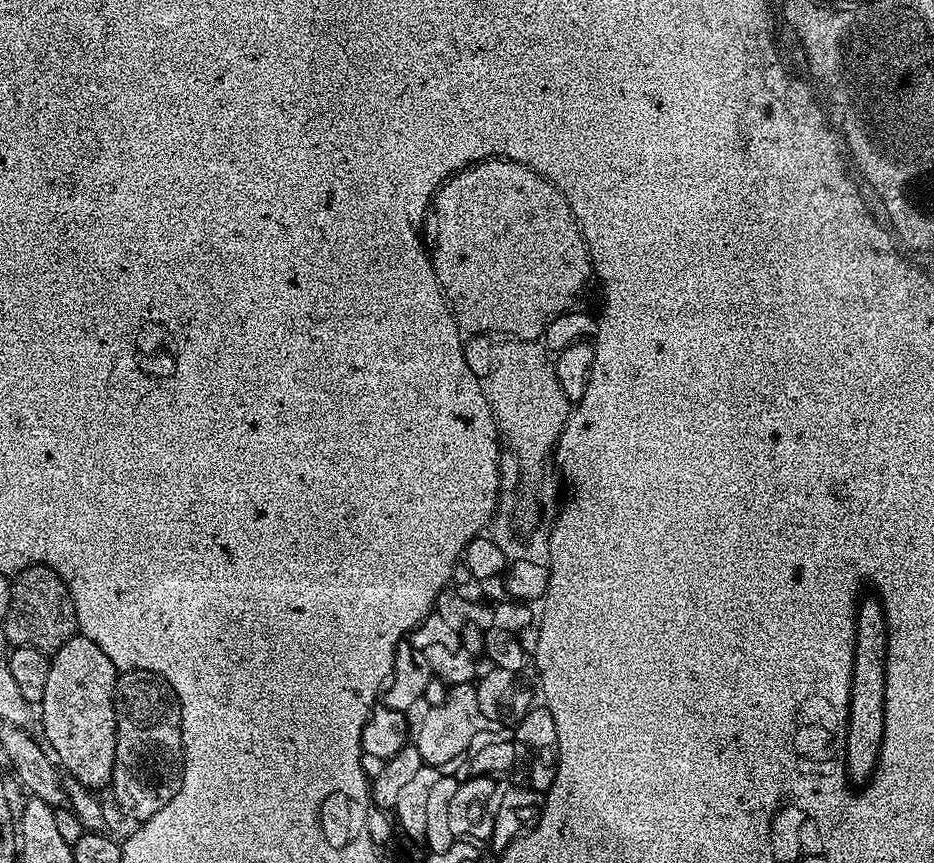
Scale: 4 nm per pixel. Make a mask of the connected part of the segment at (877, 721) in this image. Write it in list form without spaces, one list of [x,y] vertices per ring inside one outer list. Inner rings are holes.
[[[861,599],[856,606],[856,637],[854,638],[854,666],[850,682],[850,702],[848,703],[848,745],[844,765],[848,771],[848,783],[863,786],[876,773],[880,761],[880,751],[884,741],[884,723],[886,722],[886,666],[888,665],[888,618],[884,615],[884,606],[879,599]]]

